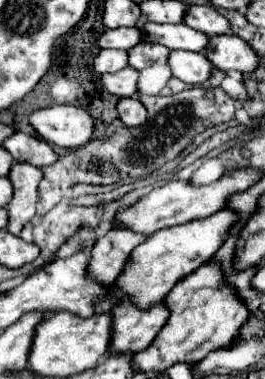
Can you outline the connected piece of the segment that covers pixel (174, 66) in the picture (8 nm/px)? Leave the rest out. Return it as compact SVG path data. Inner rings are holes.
M183 50L169 52L167 66L175 78L191 86L203 84L211 76L211 70L213 70L211 62L203 54L183 52Z

